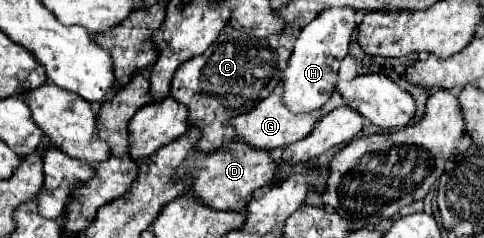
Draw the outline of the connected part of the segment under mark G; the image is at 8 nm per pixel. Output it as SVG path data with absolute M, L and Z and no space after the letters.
M274 91L270 97L260 101L258 107L254 107L250 113L234 117L234 125L238 125L238 135L248 145L256 149L276 149L276 147L292 145L304 139L306 135L310 135L314 125L322 119L322 115L324 115L324 109L316 109L310 113L294 113L284 105L280 91Z

